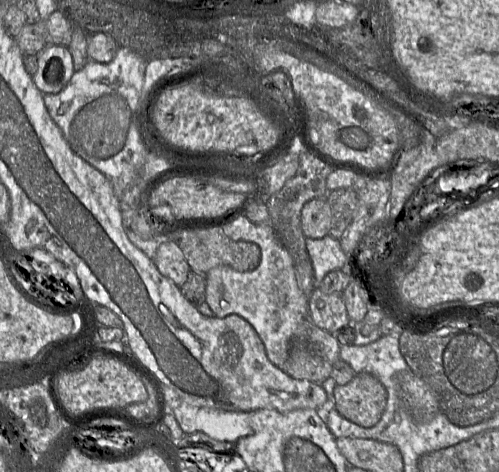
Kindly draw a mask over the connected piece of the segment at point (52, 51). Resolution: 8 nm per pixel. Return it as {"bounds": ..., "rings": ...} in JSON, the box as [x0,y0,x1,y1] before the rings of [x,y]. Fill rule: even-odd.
{"bounds":[33,44,73,93],"rings":[[[49,44],[38,53],[38,69],[33,82],[41,93],[59,93],[73,74],[73,60],[66,46]]]}

